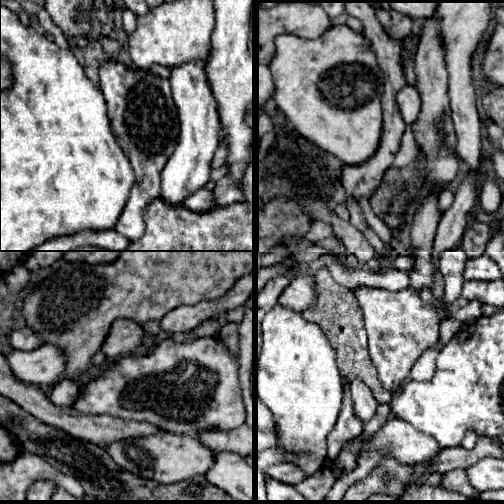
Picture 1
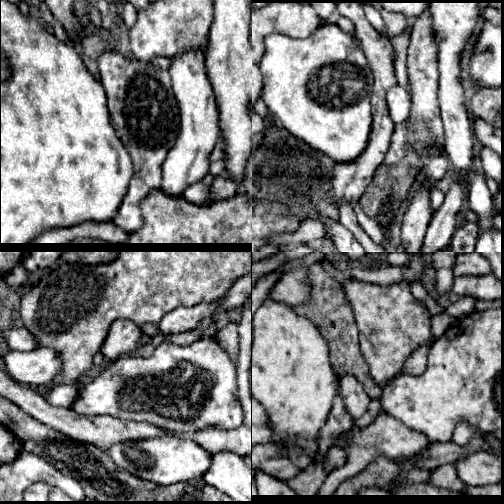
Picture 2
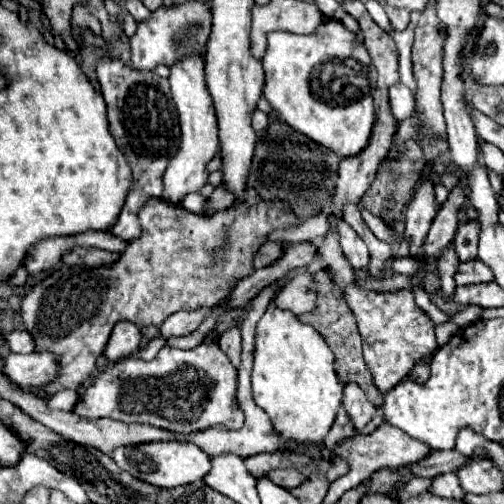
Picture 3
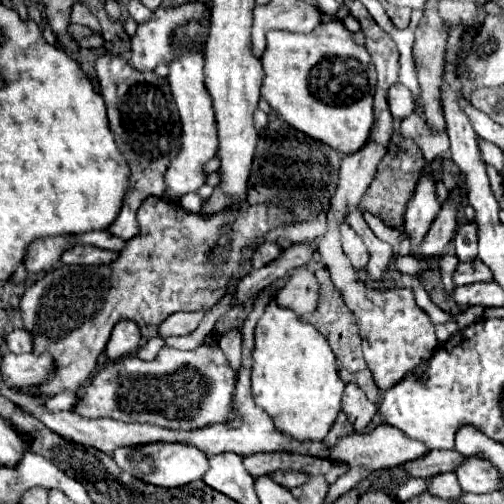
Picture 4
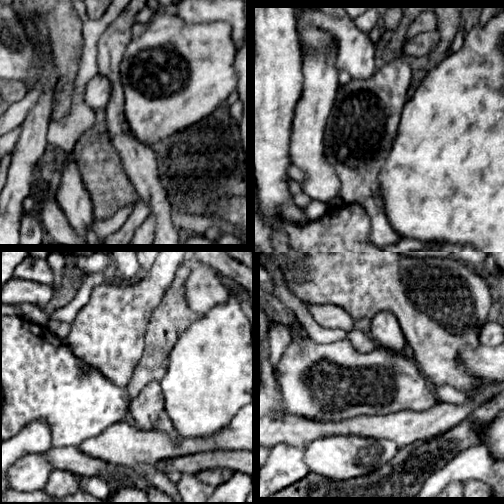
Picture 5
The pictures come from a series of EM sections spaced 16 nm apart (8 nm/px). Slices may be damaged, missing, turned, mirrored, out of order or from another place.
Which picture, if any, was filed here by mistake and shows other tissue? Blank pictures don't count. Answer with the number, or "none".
none

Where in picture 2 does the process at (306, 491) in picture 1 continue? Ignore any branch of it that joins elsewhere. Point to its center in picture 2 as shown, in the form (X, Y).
(307, 485)

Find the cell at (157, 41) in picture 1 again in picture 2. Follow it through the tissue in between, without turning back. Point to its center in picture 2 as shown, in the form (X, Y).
(173, 24)

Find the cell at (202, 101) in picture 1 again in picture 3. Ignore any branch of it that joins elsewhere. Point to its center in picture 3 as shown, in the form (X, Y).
(187, 174)

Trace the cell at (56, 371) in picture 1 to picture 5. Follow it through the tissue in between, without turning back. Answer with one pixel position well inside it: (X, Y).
(497, 365)

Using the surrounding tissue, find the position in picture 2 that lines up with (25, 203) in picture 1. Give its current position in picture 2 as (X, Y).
(25, 196)

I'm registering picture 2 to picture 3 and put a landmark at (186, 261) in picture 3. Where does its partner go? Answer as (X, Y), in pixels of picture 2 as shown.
(184, 258)

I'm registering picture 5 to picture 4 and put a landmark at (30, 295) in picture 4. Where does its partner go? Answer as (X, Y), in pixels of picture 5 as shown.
(480, 288)

